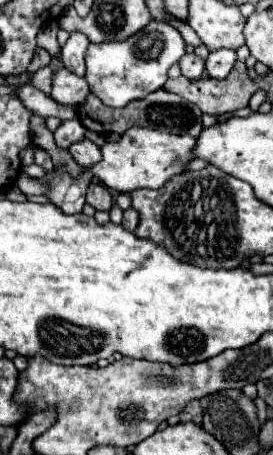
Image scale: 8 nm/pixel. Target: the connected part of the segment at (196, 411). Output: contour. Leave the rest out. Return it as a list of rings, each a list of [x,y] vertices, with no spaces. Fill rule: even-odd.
[[[192,400],[186,404],[186,408],[180,412],[180,420],[182,422],[196,422],[202,424],[202,408],[198,400]]]

